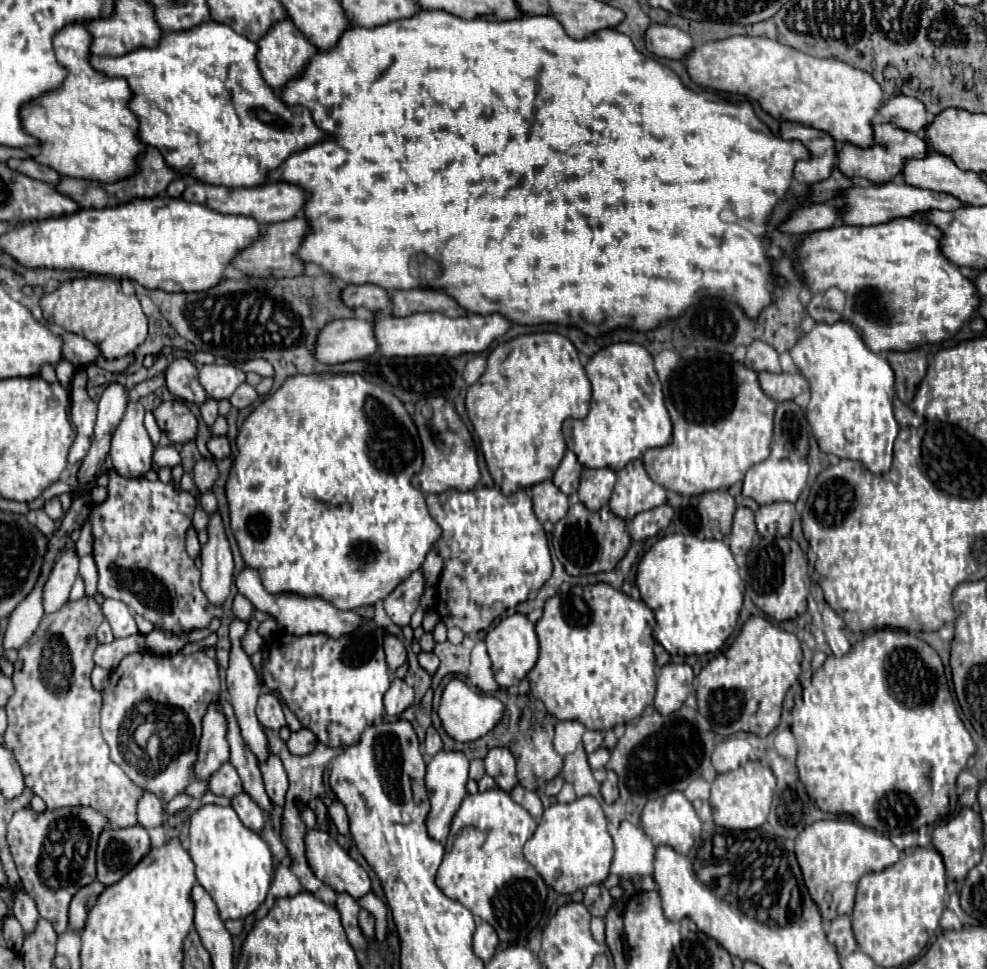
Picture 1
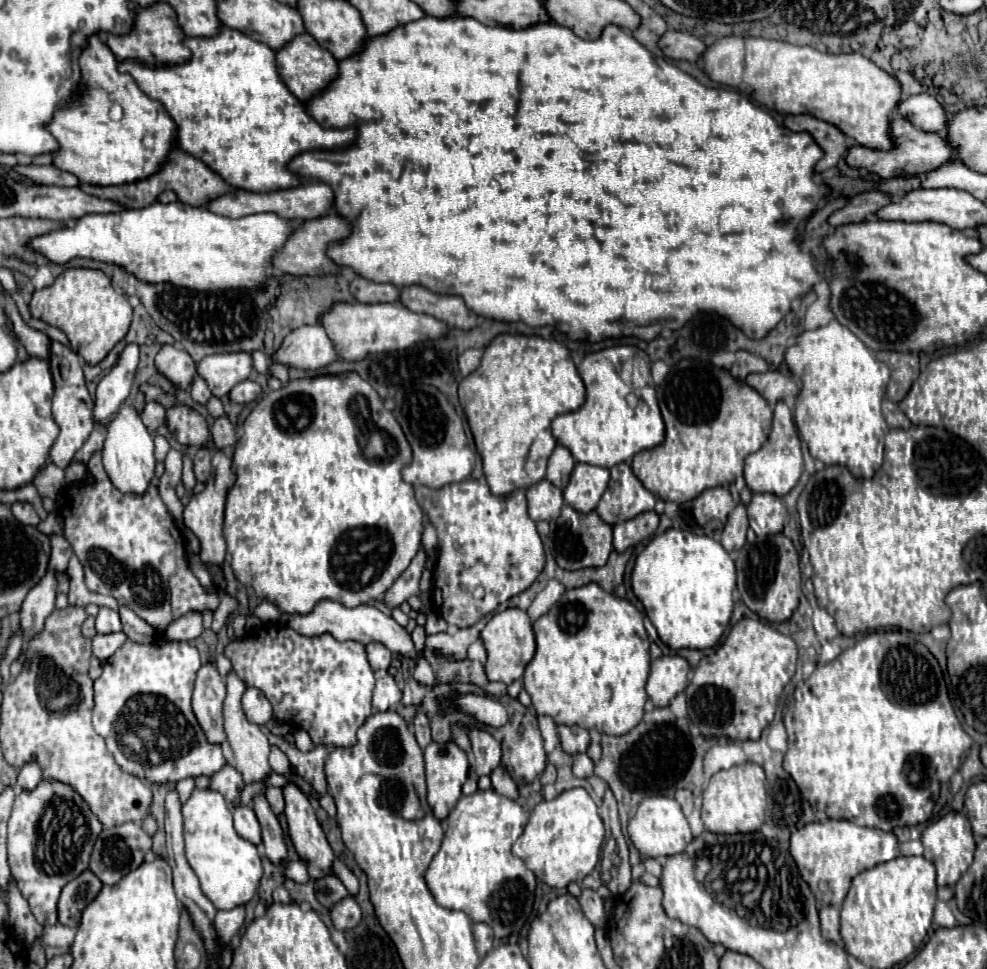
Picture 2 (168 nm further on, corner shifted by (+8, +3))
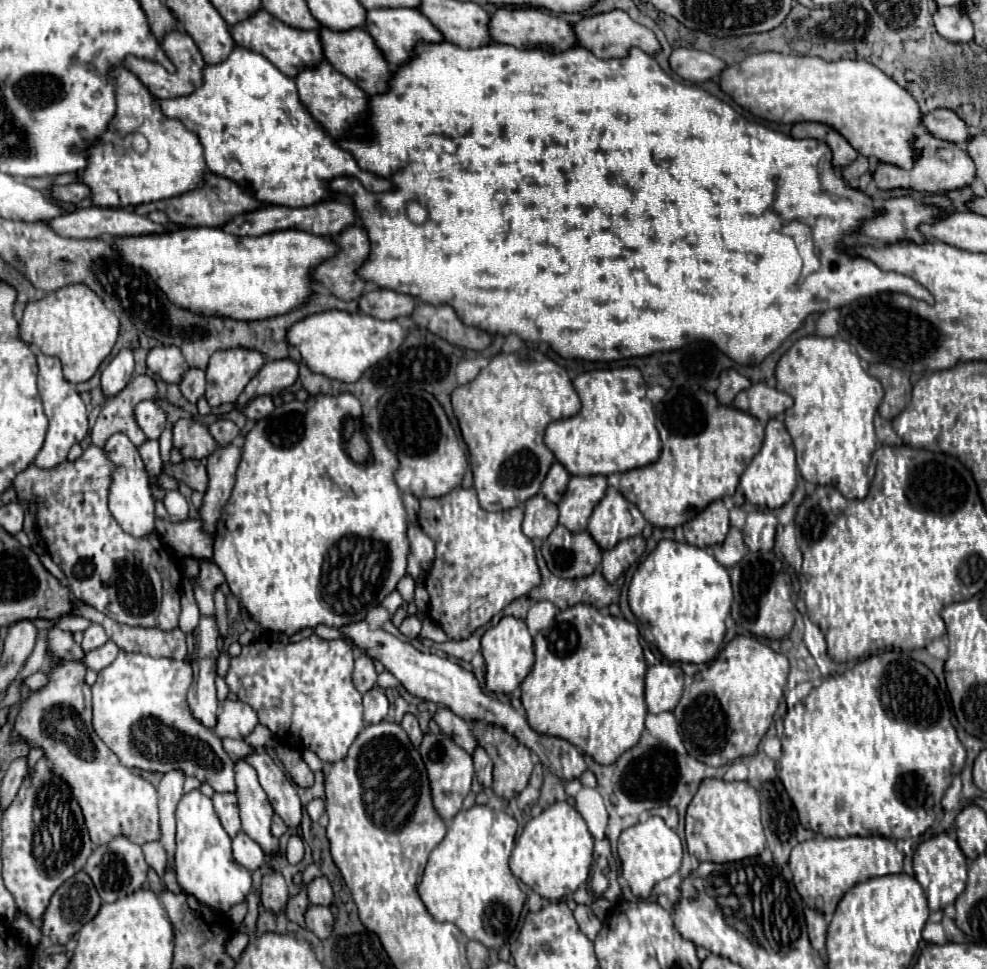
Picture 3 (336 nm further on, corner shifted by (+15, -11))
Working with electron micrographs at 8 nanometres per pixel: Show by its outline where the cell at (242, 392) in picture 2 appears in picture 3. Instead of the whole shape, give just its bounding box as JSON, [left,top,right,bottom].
[241,396,273,420]

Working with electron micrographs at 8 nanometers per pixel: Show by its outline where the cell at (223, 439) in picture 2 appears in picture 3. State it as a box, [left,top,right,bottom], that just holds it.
[209,418,239,446]

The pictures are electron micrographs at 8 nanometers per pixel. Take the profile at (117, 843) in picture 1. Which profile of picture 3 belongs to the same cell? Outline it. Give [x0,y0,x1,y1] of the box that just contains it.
[85,836,149,902]

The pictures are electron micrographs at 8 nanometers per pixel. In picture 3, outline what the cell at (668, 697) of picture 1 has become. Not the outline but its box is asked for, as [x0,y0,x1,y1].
[645,662,683,714]

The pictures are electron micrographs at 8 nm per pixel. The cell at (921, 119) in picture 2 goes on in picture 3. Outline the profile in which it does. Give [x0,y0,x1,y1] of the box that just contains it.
[921,110,971,146]

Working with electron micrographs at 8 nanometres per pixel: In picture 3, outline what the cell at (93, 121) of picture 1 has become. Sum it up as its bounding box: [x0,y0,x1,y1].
[79,68,207,208]

